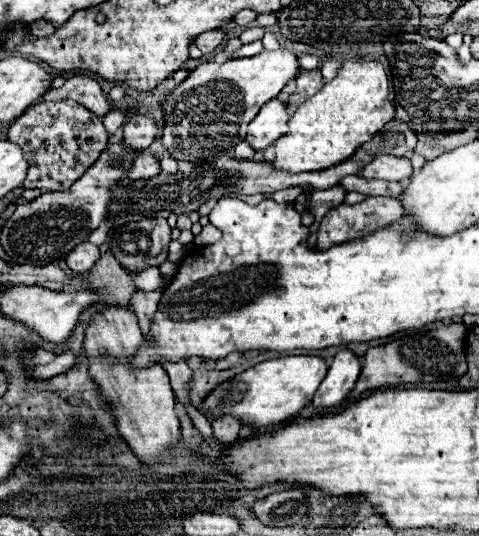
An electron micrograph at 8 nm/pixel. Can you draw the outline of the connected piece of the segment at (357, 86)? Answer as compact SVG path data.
M352 58L342 64L338 70L338 76L332 82L326 82L324 88L308 98L304 104L298 106L298 110L290 118L290 132L276 140L276 170L286 172L314 172L314 170L326 170L330 166L340 164L342 160L350 158L358 146L372 140L378 132L382 132L384 124L394 118L394 106L388 100L388 78L384 72L384 66L372 58Z

